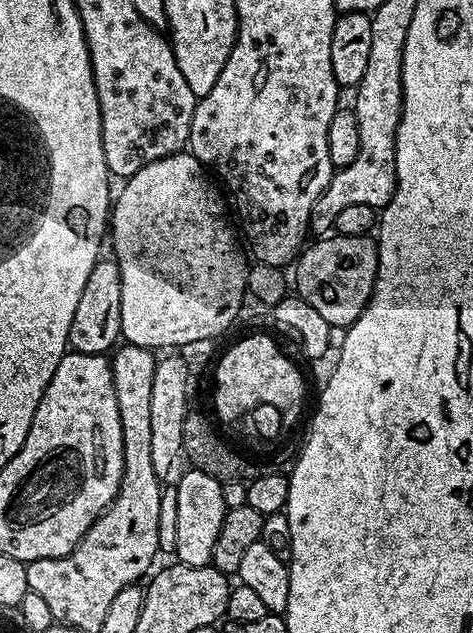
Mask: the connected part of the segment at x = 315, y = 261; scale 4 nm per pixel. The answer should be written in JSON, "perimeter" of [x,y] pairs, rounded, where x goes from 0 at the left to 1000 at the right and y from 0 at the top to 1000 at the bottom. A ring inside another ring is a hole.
{"perimeter":[[[715,370],[693,371],[689,376],[674,376],[666,387],[643,390],[636,403],[630,406],[628,415],[622,419],[624,436],[619,430],[619,449],[628,453],[630,466],[653,477],[653,483],[662,483],[662,490],[670,490],[670,496],[679,496],[679,502],[687,502],[687,509],[696,509],[702,520],[732,521],[740,518],[746,509],[755,509],[755,502],[767,494],[784,466],[793,457],[793,441],[797,439],[797,427],[801,425],[801,395],[791,378],[776,373],[719,373]]]}

